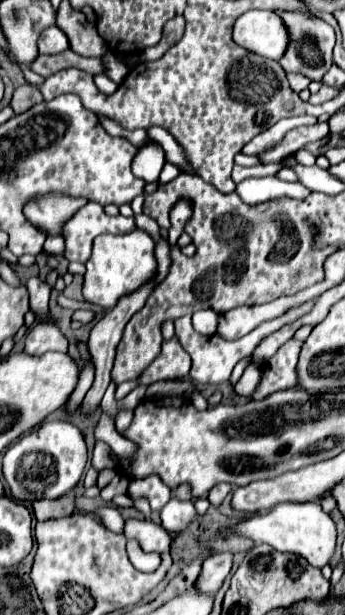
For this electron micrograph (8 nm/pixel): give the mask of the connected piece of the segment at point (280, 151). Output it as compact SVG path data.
M315 123L311 127L291 129L275 147L259 153L259 161L263 165L267 165L267 163L275 163L275 161L287 159L287 157L295 155L299 149L303 149L307 143L319 141L319 139L323 139L327 135L329 135L329 125L327 123Z

